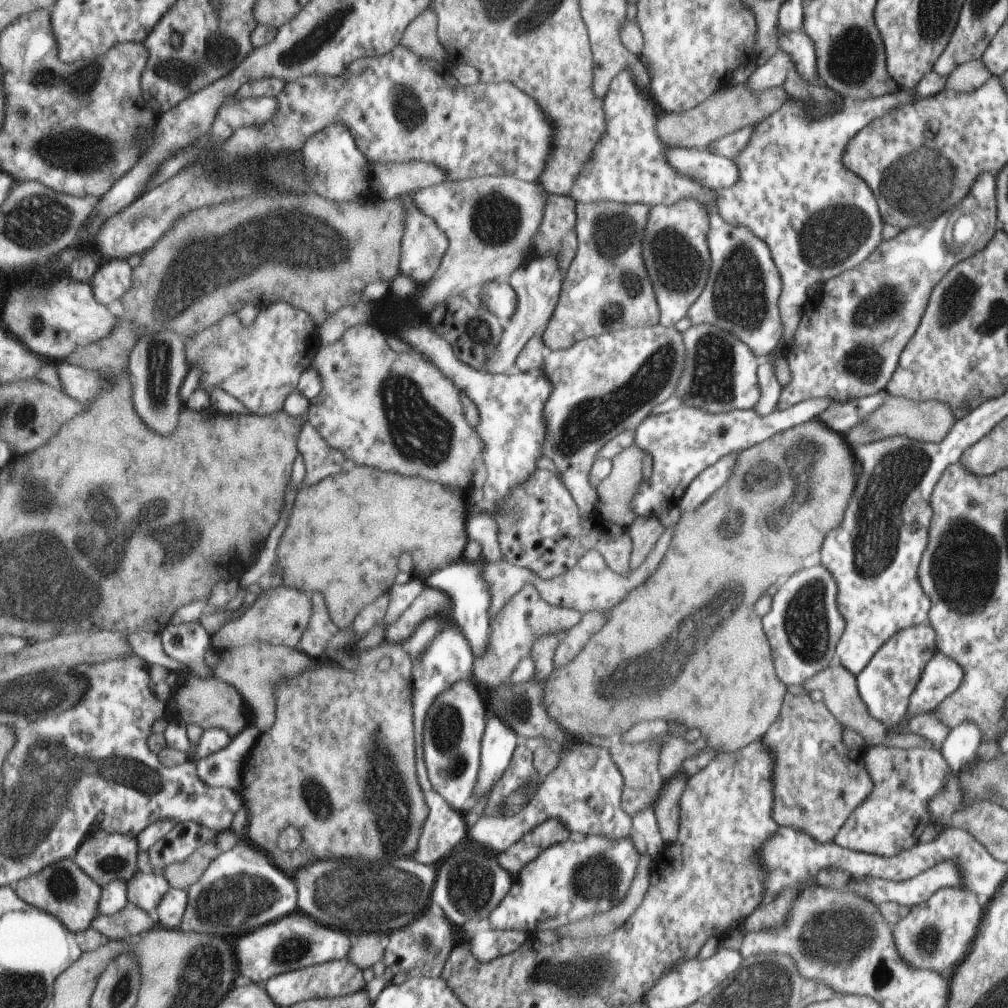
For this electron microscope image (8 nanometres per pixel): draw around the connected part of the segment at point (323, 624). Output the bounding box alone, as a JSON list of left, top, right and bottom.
[299,593,340,659]

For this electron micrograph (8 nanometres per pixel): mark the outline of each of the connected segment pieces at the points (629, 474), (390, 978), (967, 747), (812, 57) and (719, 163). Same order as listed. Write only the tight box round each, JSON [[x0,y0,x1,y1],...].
[[597,443,650,528],[382,912,456,984],[938,720,980,774],[778,31,820,82],[666,145,740,192]]

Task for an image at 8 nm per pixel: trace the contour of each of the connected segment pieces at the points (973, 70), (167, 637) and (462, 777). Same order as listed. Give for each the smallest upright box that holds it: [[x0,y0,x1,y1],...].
[[945,60,992,94],[163,622,216,678],[424,680,488,812]]

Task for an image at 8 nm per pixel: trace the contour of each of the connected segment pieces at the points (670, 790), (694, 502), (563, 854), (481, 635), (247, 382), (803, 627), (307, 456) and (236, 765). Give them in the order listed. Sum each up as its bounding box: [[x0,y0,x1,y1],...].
[[655,774,689,845],[679,452,740,514],[489,836,641,935],[423,558,490,658],[188,301,322,417],[761,563,846,690],[299,421,346,486],[197,724,261,790]]

